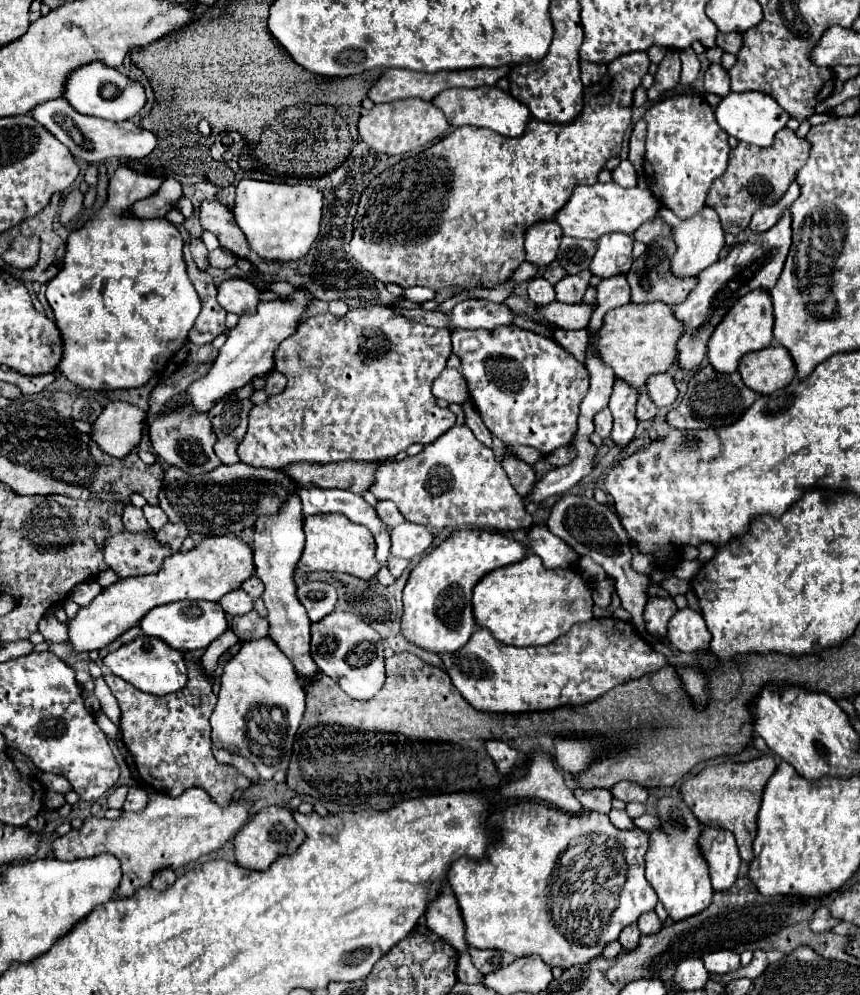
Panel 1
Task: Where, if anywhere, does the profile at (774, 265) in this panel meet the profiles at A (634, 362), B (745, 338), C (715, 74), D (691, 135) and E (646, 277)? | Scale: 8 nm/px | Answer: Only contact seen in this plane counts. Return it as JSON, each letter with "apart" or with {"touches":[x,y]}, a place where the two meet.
{"A":{"touches":[679,336]},"B":{"touches":[728,311]},"C":"apart","D":"apart","E":{"touches":[688,293]}}

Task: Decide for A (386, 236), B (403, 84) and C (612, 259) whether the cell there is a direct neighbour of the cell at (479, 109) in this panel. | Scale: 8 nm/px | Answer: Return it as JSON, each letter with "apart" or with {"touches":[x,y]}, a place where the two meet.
{"A":{"touches":[493,130]},"B":{"touches":[463,87]},"C":"apart"}

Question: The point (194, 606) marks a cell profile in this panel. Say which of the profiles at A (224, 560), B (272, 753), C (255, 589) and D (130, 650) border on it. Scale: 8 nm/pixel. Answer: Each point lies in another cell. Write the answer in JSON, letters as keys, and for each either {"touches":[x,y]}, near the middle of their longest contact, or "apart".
{"A":{"touches":[176,601]},"B":"apart","C":"apart","D":{"touches":[163,641]}}

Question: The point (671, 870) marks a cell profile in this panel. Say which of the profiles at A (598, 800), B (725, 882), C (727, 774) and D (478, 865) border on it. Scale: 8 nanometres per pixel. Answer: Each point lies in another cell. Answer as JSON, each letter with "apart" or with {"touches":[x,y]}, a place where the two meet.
{"A":"apart","B":{"touches":[705,860]},"C":{"touches":[690,809]},"D":{"touches":[644,869]}}

